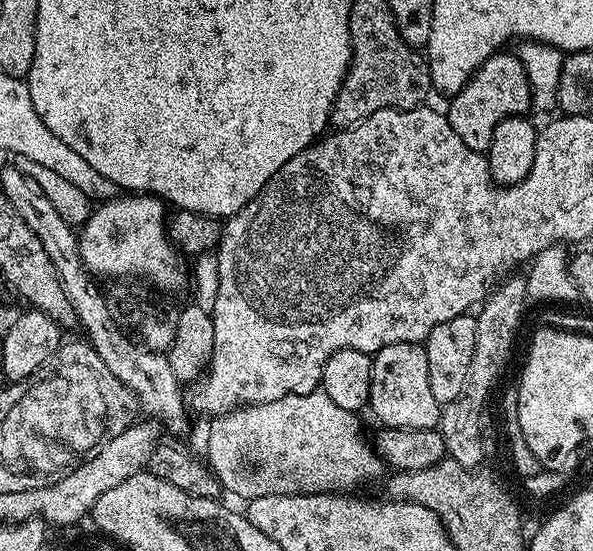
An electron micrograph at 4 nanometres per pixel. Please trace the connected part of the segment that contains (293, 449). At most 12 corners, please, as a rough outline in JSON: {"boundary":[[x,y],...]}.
{"boundary":[[324,391],[216,415],[222,489],[349,492],[387,467]]}

